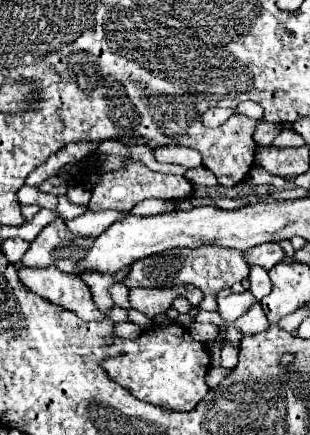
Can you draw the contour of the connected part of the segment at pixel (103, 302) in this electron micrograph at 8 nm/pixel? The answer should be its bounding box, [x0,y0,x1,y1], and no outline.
[80,273,114,313]

